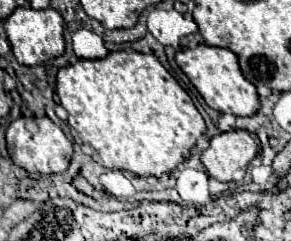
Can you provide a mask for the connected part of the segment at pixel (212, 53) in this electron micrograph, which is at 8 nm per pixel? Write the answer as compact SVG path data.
M200 44L196 48L180 50L176 54L176 62L210 108L234 116L254 116L260 110L256 86L242 76L238 66L238 56L234 56L234 52L230 52L228 48L214 48Z

